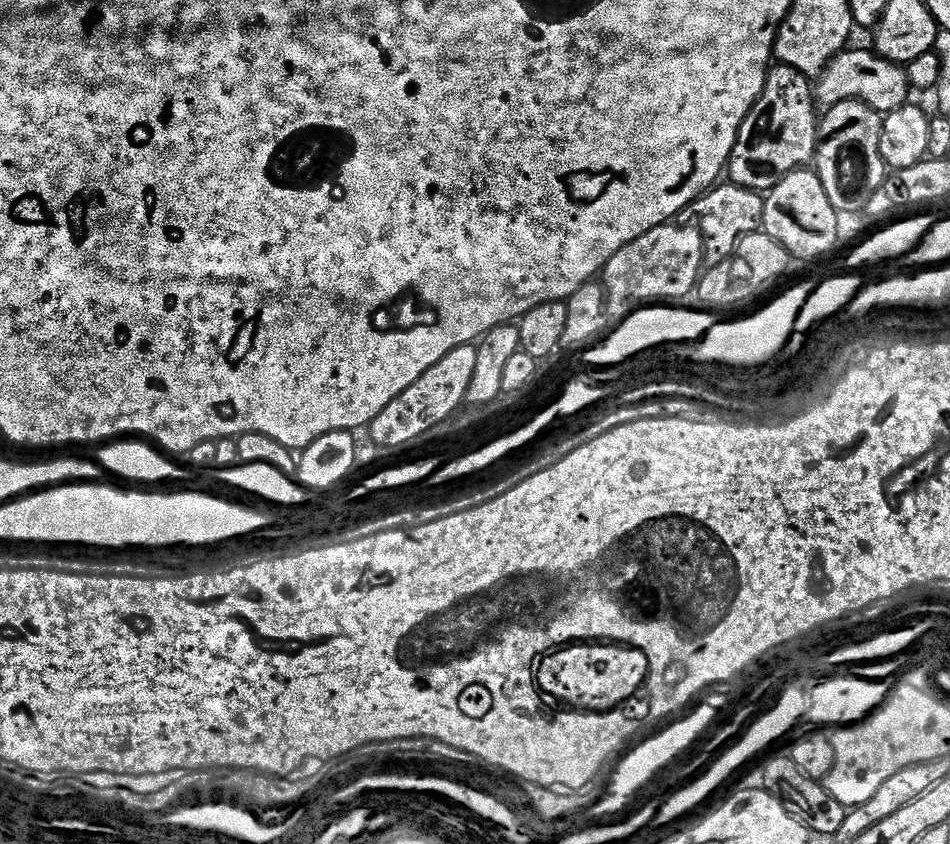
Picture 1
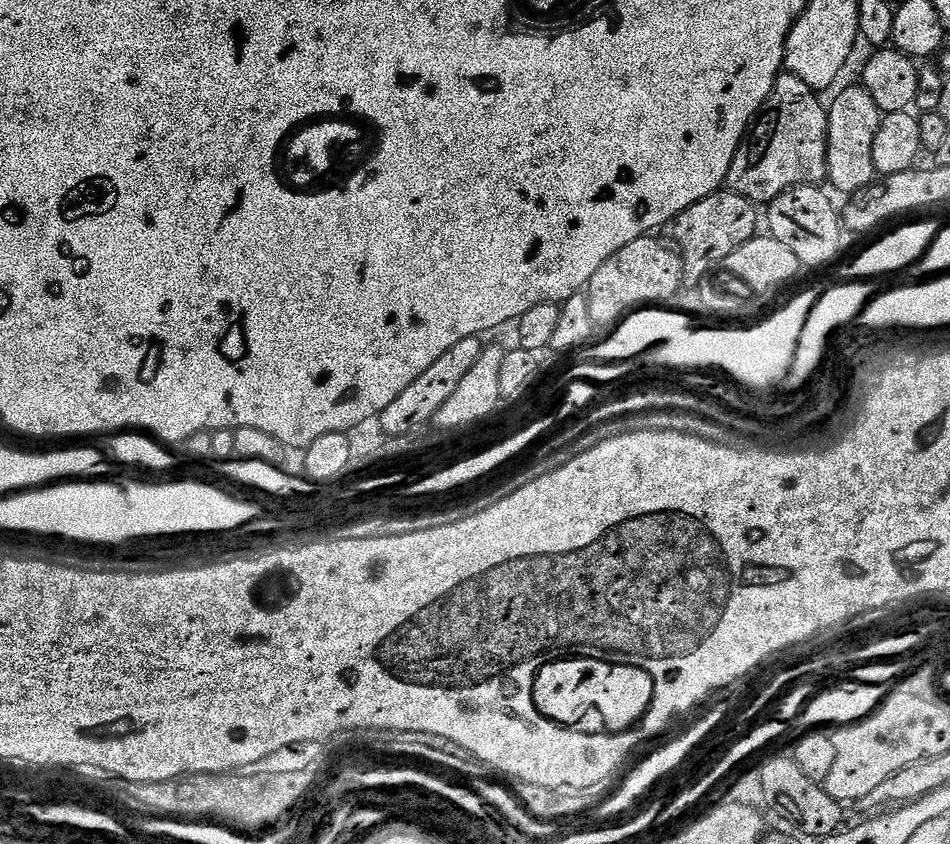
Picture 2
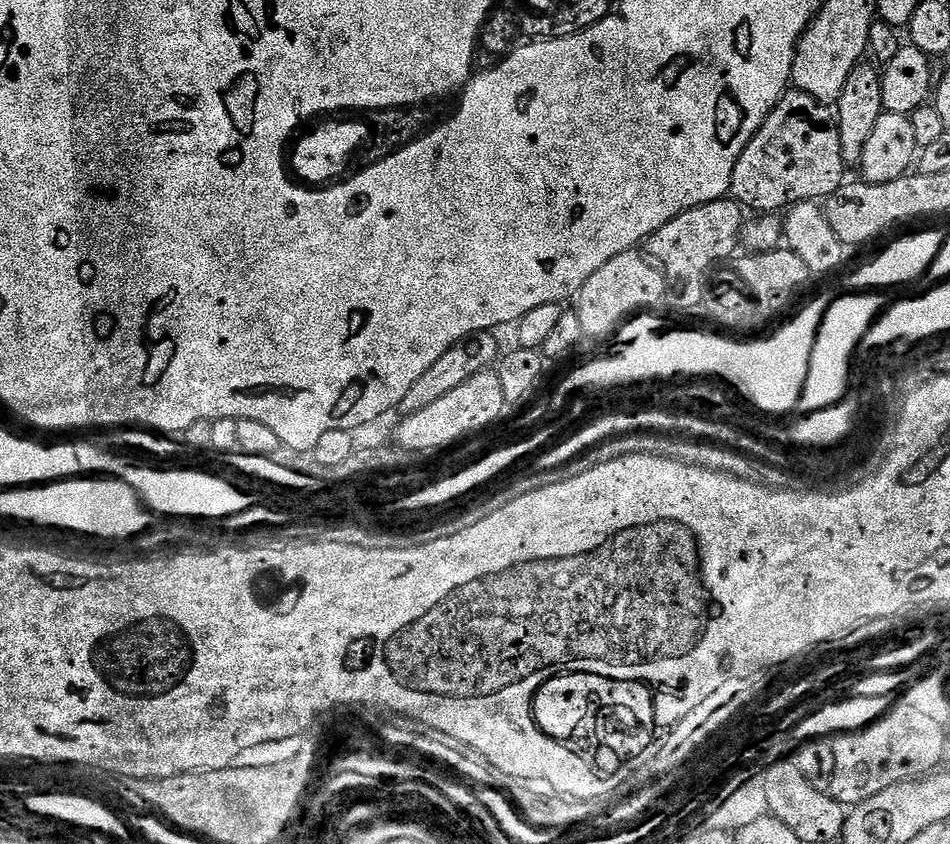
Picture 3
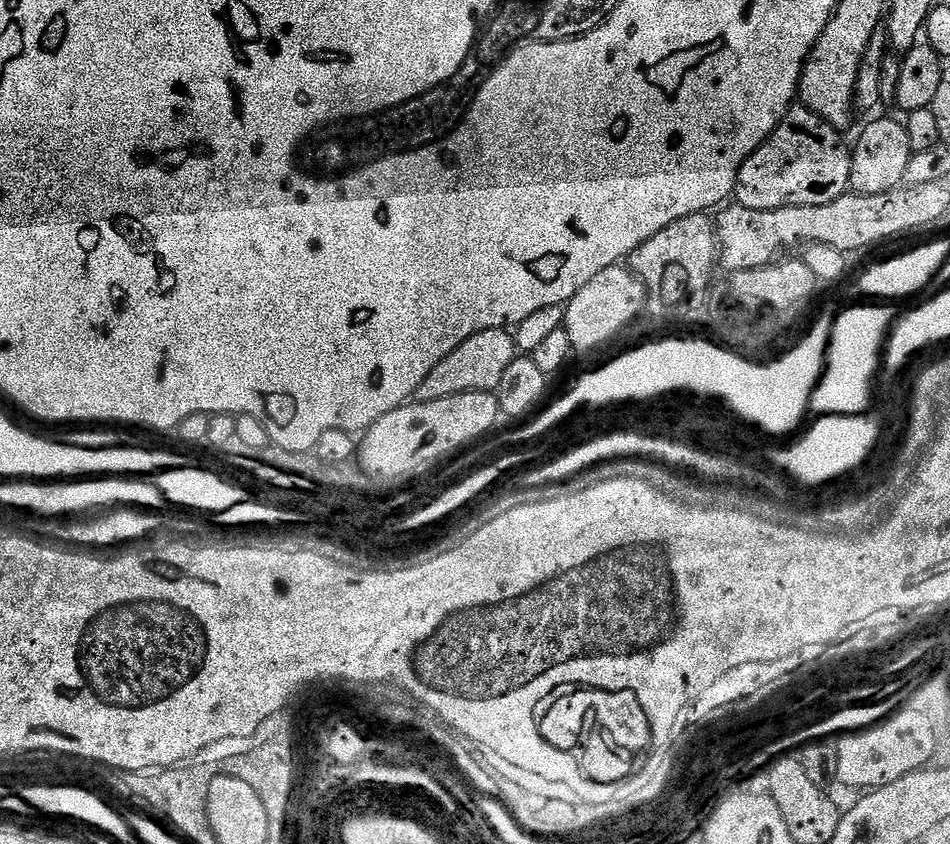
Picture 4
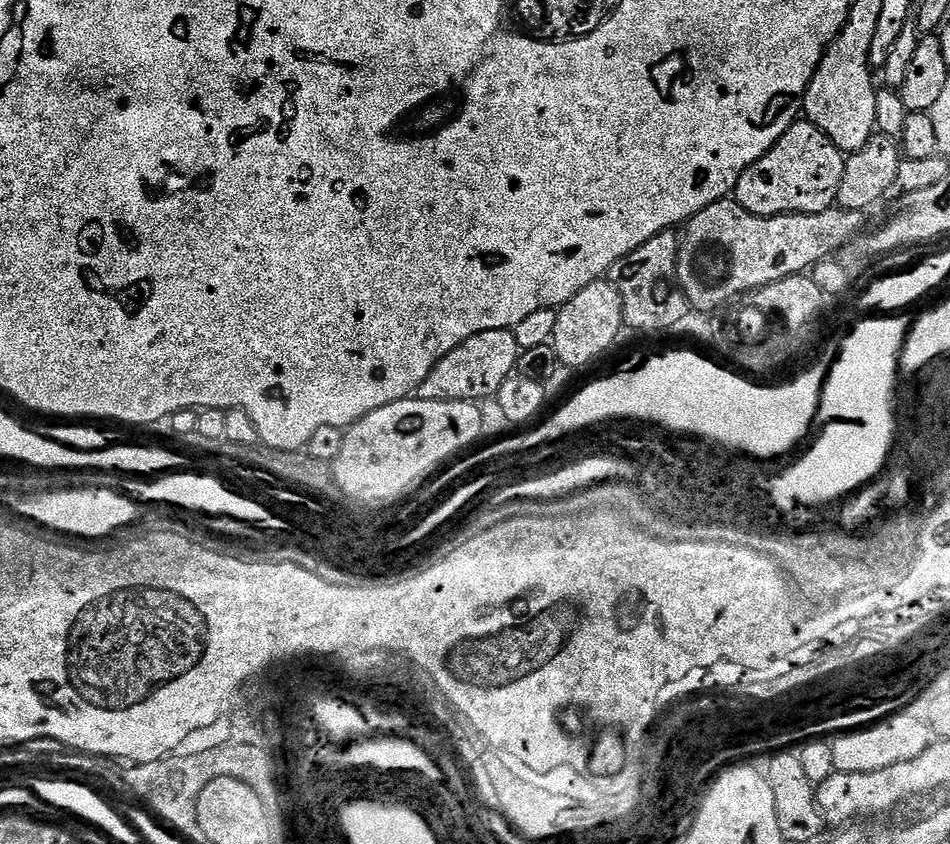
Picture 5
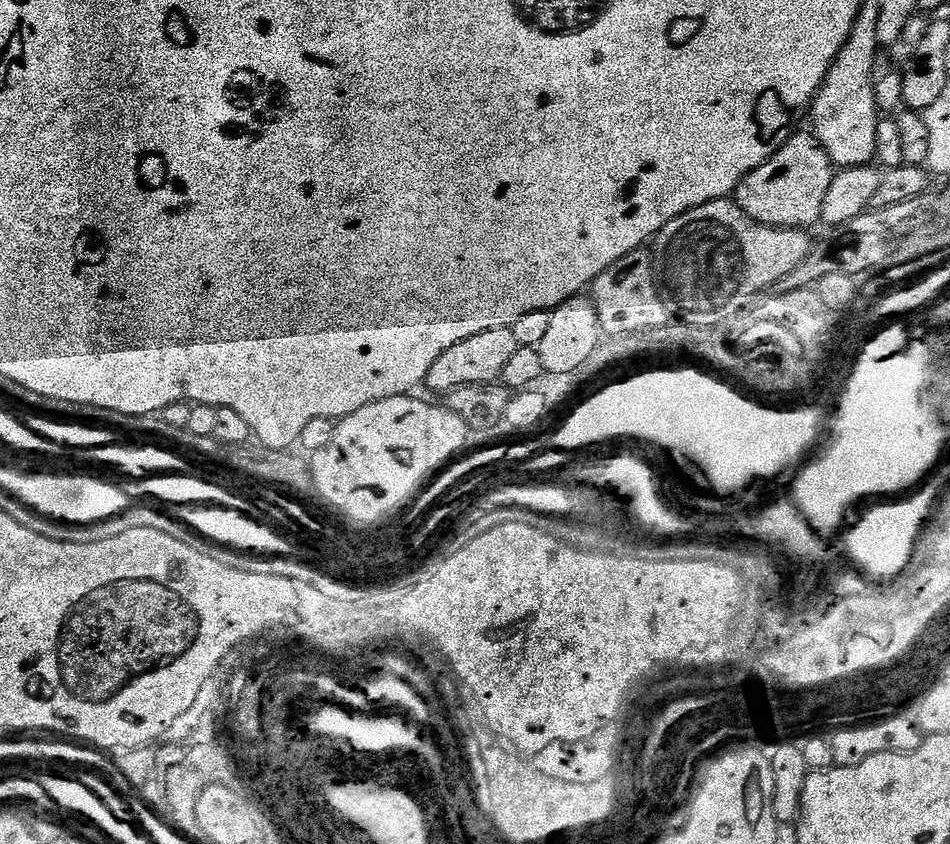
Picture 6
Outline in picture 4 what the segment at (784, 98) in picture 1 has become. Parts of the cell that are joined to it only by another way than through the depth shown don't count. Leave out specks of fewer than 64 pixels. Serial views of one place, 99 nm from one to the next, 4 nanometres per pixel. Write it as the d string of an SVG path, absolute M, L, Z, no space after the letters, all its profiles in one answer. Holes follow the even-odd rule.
M793 106L768 140L741 166L736 179L735 203L750 210L778 210L826 206L849 191L852 154L841 133L818 114Z

